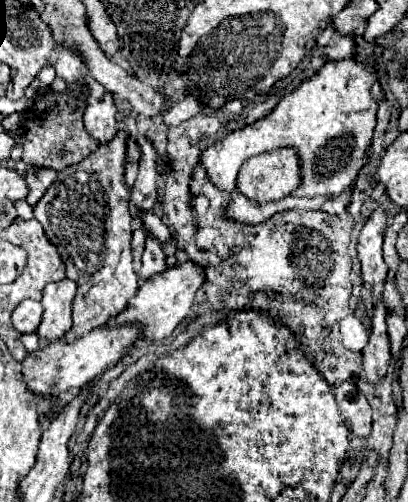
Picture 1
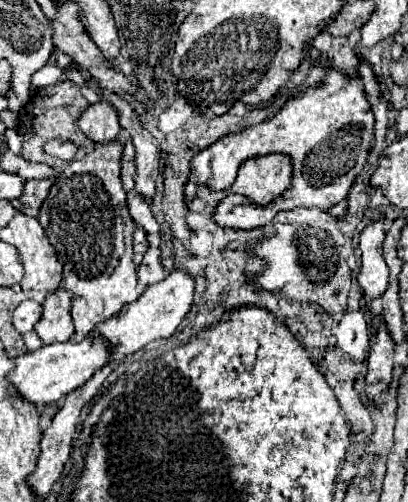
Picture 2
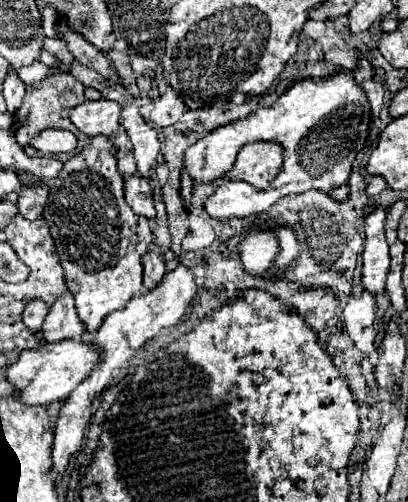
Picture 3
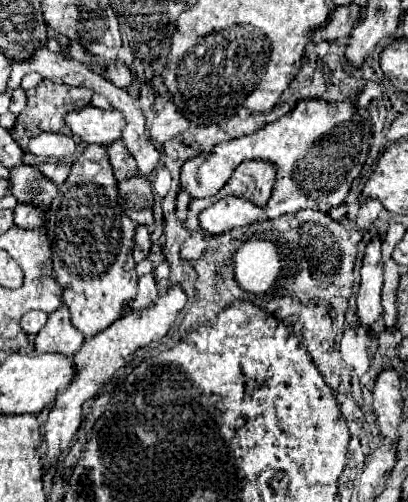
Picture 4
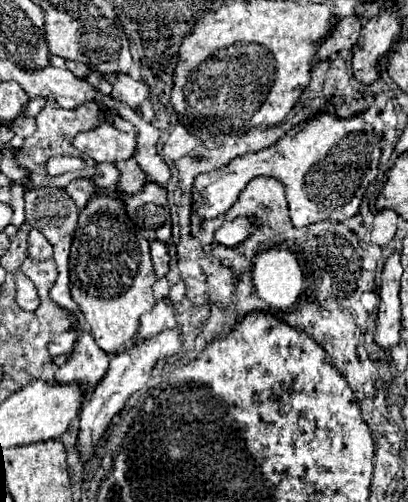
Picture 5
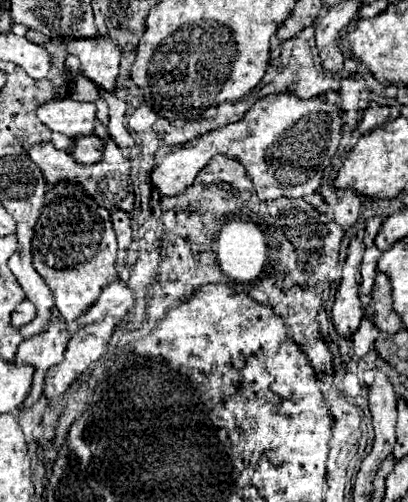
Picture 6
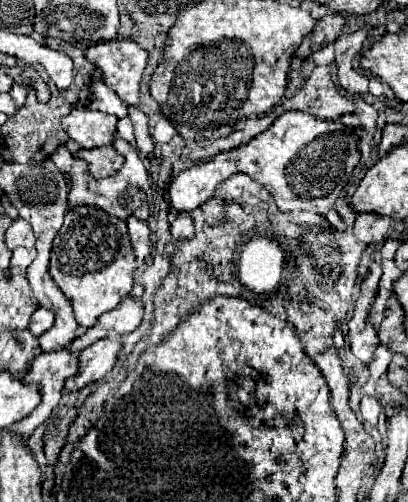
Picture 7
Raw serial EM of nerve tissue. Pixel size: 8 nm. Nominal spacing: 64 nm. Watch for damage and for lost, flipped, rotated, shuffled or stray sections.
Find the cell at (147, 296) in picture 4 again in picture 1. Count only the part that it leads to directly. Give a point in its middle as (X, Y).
(153, 260)

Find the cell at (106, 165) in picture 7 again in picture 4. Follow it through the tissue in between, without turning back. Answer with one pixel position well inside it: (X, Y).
(123, 162)

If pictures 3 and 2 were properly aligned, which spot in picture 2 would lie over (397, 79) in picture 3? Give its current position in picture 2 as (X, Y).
(401, 100)

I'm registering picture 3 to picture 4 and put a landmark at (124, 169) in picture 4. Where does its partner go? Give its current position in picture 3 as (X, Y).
(123, 160)

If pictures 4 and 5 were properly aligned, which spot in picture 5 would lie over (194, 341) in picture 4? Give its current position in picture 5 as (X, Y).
(217, 355)

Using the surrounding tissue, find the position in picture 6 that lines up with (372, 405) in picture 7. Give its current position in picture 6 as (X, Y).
(357, 388)

